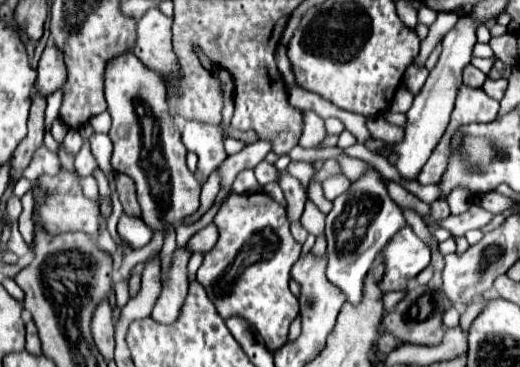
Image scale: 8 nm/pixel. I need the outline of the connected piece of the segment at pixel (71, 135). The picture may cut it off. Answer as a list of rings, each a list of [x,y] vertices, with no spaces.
[[[69,129],[64,140],[63,145],[65,150],[73,156],[78,154],[82,147],[83,140],[78,129]]]

